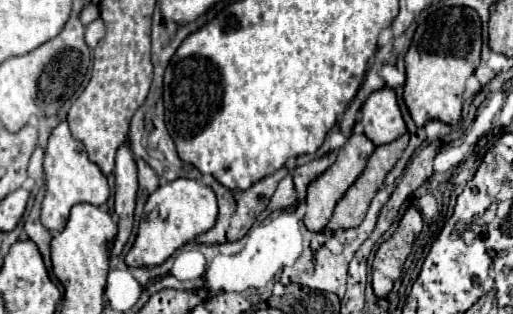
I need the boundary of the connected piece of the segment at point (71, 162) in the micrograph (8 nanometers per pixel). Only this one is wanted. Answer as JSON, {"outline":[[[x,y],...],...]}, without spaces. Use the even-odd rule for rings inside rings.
{"outline":[[[62,121],[50,133],[46,155],[44,155],[44,175],[46,175],[46,195],[42,201],[42,225],[48,231],[62,231],[72,205],[76,203],[90,203],[90,205],[104,205],[110,197],[108,181],[104,173],[88,159],[84,145],[72,137],[68,123]]]}

